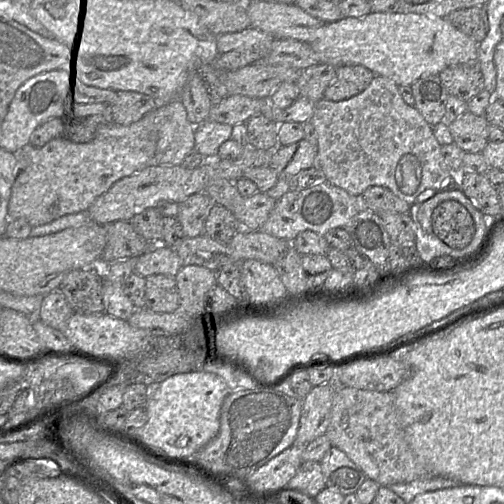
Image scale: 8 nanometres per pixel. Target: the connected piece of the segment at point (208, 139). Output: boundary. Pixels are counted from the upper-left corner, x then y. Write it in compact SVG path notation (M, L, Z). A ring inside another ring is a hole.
M205 121L196 126L195 151L207 159L216 159L221 144L231 139L233 126Z

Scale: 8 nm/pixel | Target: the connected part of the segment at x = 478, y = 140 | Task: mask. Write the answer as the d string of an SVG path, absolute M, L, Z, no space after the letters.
M469 111L449 125L453 141L463 151L481 153L488 142L488 122Z

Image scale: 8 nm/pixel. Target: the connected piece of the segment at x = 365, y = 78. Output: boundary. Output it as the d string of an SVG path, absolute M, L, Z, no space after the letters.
M344 65L336 69L336 77L324 92L323 99L339 102L364 91L375 74L362 65Z

